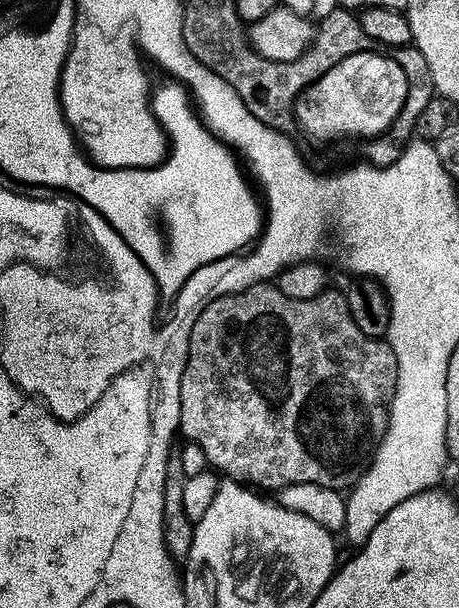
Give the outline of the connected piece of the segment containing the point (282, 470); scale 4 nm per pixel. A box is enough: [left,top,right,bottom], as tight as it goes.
[178,282,397,493]

